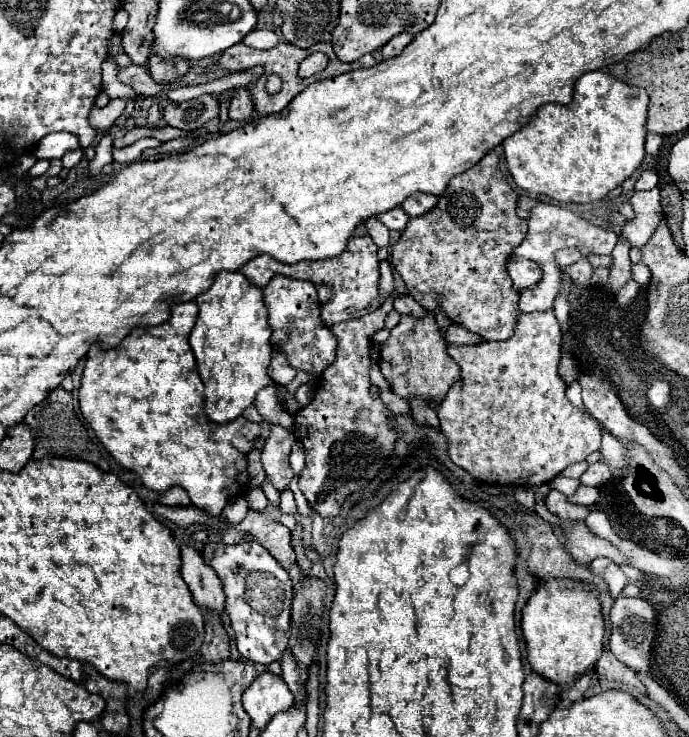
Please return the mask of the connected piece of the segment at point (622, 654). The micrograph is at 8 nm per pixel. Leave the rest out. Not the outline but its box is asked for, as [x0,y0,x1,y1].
[610,596,658,672]

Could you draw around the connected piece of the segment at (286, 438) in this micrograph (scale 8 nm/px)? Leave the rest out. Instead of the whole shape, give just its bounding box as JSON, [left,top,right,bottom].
[262,426,294,490]

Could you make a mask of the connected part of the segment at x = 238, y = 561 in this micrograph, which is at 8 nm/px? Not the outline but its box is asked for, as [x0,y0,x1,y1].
[200,542,292,666]

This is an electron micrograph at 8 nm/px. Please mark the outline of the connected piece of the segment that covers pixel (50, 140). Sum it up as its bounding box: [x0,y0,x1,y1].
[34,132,80,160]

